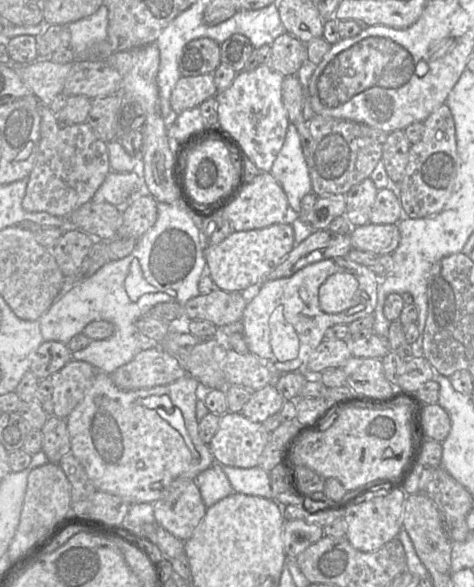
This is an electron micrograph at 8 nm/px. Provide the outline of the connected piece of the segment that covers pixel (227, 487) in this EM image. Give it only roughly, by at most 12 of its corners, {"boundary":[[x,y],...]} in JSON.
{"boundary":[[217,462],[195,480],[207,508],[234,492]]}

